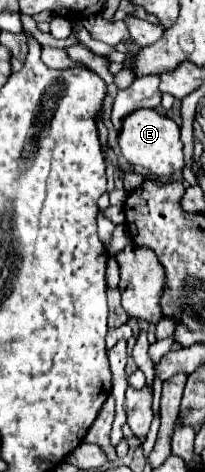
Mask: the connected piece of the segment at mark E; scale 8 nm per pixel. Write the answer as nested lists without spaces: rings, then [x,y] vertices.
[[[136,110],[128,114],[122,122],[118,144],[122,150],[122,156],[132,164],[132,166],[142,166],[150,170],[156,178],[166,178],[172,176],[174,172],[180,172],[184,168],[182,160],[182,140],[180,140],[180,126],[164,116],[158,114],[156,110]]]

